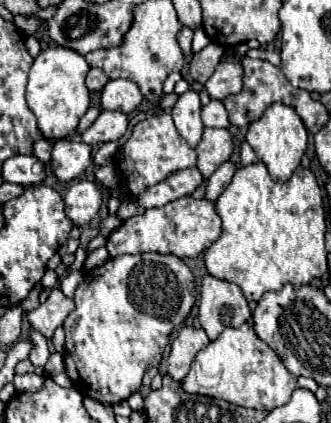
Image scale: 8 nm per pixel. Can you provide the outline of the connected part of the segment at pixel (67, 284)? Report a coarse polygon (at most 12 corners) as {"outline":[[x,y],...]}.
{"outline":[[72,271],[60,283],[62,293],[72,299],[82,281],[80,271]]}

